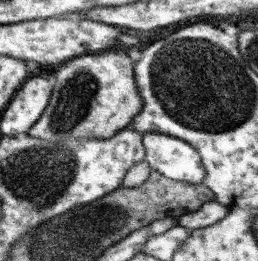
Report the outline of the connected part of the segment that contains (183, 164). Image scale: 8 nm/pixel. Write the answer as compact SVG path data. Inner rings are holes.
M150 132L143 134L145 159L152 169L172 181L202 183L206 174L199 152L180 138Z

